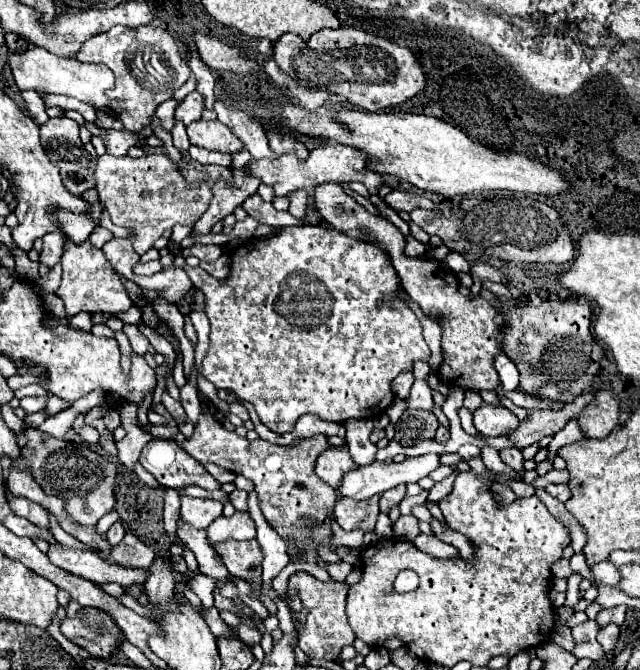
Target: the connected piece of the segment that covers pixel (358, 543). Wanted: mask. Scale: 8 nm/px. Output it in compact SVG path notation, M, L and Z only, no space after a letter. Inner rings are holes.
M334 523L334 527L332 527L332 531L334 531L334 541L336 541L336 545L348 545L349 548L356 548L360 550L365 548L363 543L365 531L342 531L336 523Z

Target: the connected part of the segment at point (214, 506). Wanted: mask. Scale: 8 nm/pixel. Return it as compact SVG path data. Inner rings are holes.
M182 497L180 507L180 519L194 527L194 529L206 529L214 519L222 515L222 503L214 499L196 499L196 497Z

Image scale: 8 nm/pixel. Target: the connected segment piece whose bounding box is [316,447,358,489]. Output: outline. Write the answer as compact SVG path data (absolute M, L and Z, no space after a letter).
M326 449L322 457L316 461L316 475L334 489L341 485L344 473L356 469L358 465L352 461L352 457L346 451L340 449Z

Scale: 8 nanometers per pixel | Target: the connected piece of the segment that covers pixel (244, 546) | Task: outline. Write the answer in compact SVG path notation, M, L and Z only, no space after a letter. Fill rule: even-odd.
M256 539L224 541L214 549L224 557L224 565L230 575L252 581L256 589L262 585L262 553Z

